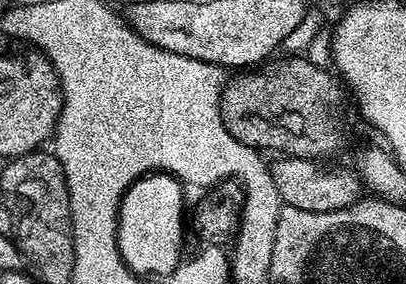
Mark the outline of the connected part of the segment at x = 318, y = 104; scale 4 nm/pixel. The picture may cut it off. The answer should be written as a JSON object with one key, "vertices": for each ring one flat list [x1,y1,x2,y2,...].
{"vertices":[[291,54,288,60,276,59,276,64,268,63,258,70,247,70,236,78,228,79,223,85,223,98,219,101,219,109,223,115,223,125,237,142,246,148,258,148,271,152,279,152,283,156,315,160,335,152,342,142,343,136,339,133,339,124,335,121,335,111,345,97,345,88,334,75,331,76,323,68,318,68,311,60,306,60,306,55]]}

